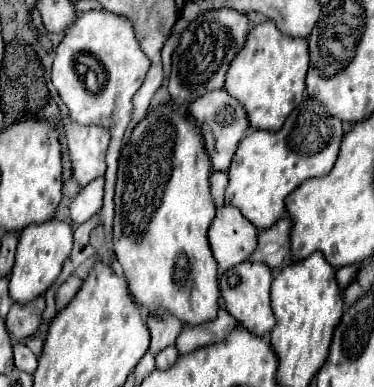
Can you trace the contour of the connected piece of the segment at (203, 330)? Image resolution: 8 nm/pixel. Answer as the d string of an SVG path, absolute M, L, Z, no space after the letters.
M220 307L216 319L202 325L184 325L180 337L176 339L176 349L180 351L180 355L186 355L200 349L202 345L212 345L220 341L232 327L236 327L236 319L232 319L228 311Z

